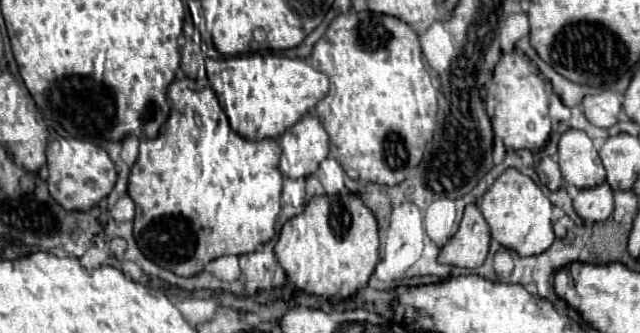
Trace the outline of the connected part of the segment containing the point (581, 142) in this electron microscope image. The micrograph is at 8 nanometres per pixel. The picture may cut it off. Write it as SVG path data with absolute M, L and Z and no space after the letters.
M567 130L559 138L559 166L567 184L577 188L591 188L605 182L605 168L601 158L583 130Z

